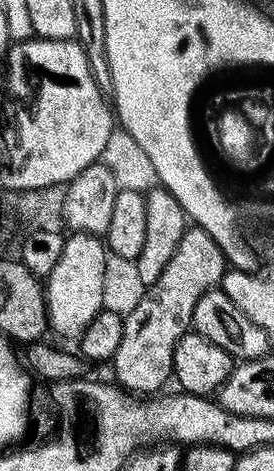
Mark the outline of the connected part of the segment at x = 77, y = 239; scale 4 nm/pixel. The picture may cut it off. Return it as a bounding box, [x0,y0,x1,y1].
[45,232,108,336]

